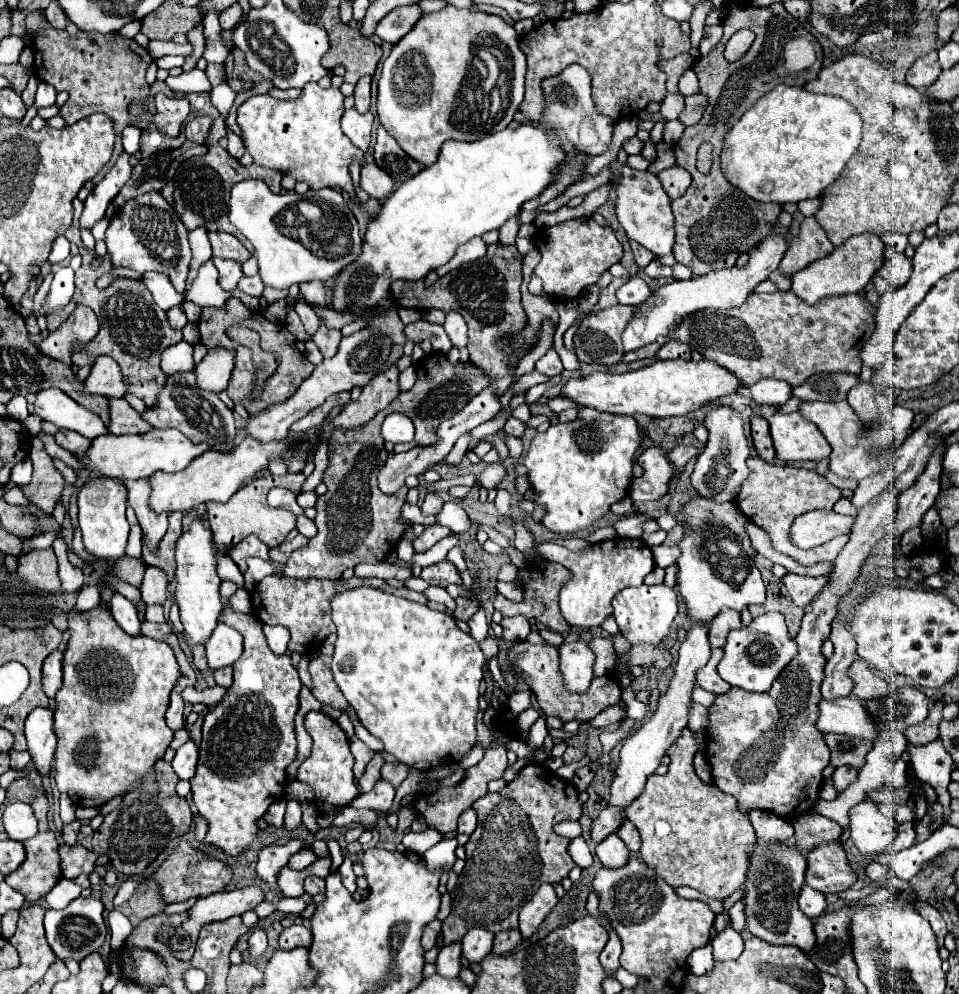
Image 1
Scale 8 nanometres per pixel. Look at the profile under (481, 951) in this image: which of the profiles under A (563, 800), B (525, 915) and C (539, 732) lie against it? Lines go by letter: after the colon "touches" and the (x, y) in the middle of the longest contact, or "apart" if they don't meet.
A: touches (479, 926)
B: apart
C: apart

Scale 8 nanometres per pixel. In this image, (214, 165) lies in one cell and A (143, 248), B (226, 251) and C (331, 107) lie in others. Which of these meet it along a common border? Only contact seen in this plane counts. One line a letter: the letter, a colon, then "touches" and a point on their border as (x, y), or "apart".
A: touches (179, 217)
B: touches (222, 231)
C: touches (268, 168)

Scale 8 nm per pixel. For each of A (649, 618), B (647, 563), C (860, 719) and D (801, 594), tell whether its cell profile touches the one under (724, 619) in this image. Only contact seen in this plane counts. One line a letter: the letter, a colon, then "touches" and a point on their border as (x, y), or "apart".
A: apart
B: apart
C: apart
D: apart

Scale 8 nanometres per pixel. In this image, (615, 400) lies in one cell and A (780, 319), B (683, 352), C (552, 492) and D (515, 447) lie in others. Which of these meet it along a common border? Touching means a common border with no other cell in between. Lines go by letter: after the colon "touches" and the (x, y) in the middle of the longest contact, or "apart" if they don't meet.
A: touches (724, 369)
B: touches (673, 359)
C: touches (606, 411)
D: apart

